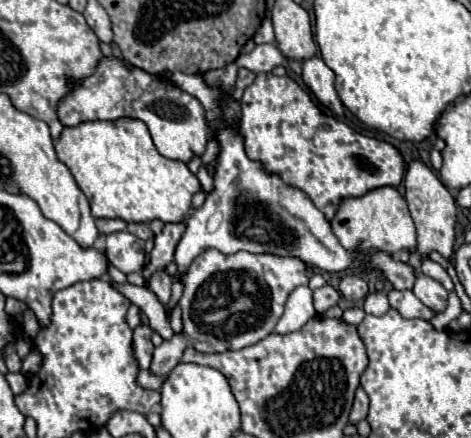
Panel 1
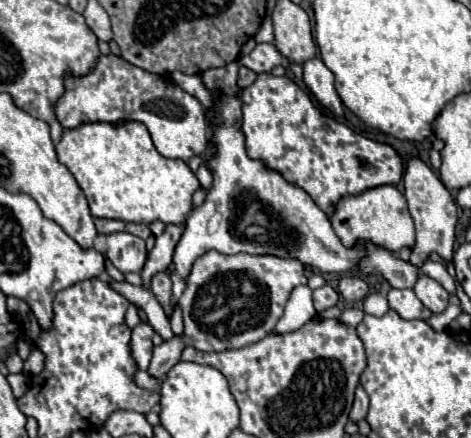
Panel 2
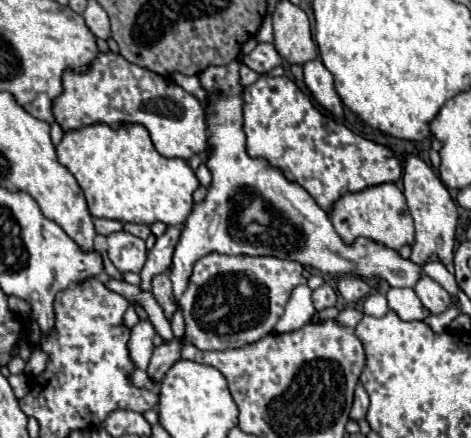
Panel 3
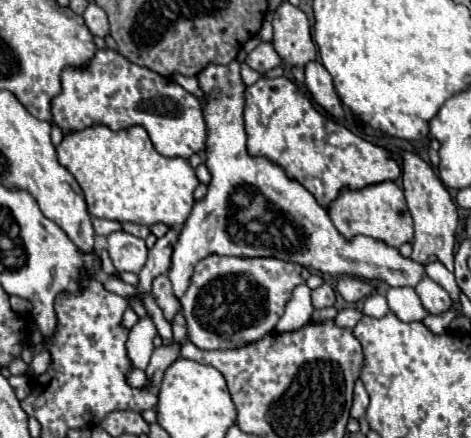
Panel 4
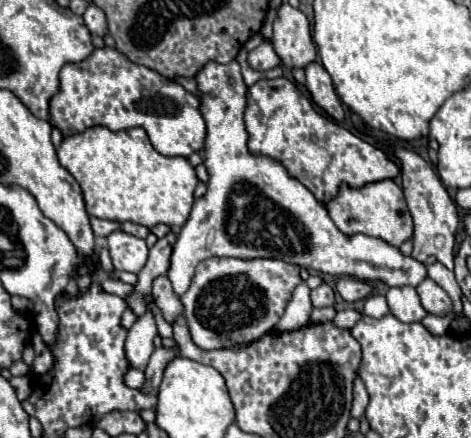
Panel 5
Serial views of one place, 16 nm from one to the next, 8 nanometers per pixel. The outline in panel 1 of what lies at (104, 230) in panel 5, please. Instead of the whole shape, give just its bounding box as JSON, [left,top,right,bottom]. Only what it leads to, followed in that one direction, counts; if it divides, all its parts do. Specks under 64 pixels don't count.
[96,218,126,234]

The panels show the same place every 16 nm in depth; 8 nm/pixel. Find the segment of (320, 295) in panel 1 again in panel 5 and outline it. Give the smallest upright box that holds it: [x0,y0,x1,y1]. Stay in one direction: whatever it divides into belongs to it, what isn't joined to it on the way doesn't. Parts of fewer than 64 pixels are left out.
[310,282,334,308]

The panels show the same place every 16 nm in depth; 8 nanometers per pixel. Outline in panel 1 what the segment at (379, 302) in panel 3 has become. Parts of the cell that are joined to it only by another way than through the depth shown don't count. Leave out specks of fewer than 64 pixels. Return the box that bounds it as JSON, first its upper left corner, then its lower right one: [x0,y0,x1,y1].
[364,291,390,316]

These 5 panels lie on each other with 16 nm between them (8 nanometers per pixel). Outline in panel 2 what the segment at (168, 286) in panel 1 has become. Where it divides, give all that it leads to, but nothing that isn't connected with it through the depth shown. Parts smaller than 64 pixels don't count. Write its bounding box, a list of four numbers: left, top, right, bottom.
[150,272,174,318]

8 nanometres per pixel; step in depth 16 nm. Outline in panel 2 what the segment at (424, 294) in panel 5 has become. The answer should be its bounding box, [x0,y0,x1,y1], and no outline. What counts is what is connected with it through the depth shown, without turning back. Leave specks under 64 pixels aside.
[414,274,450,314]

